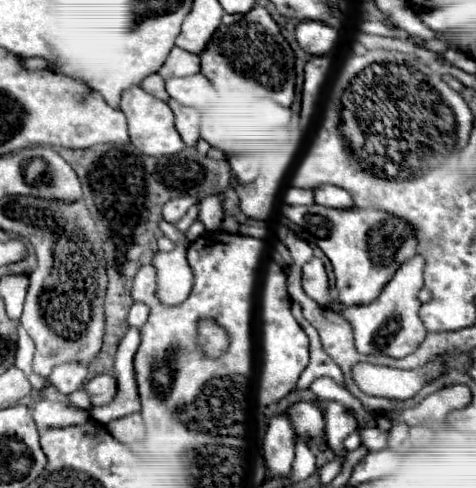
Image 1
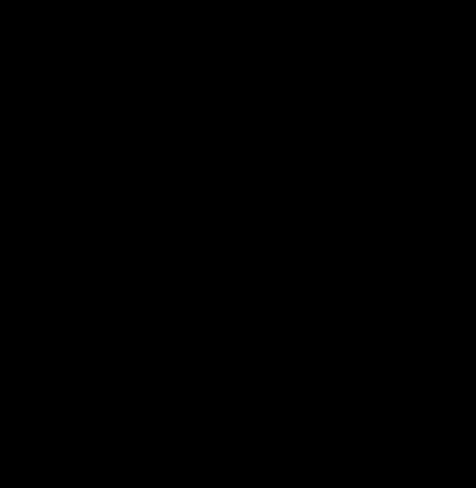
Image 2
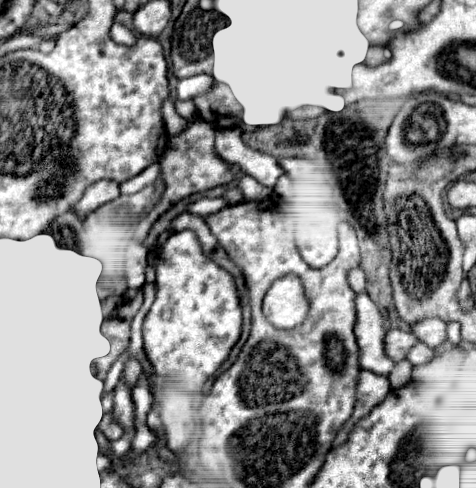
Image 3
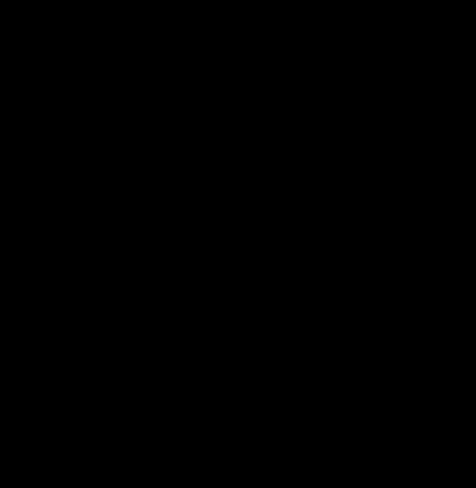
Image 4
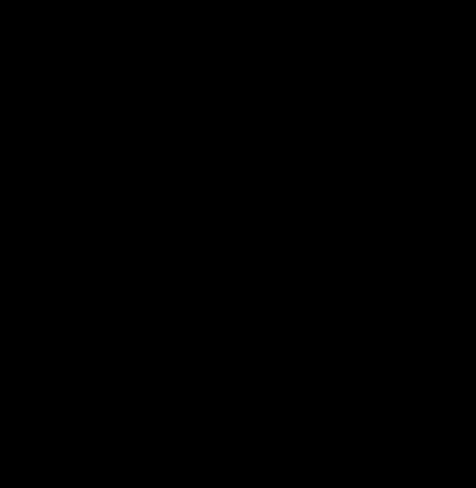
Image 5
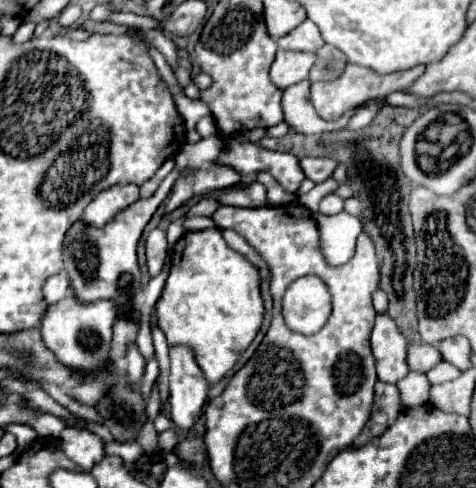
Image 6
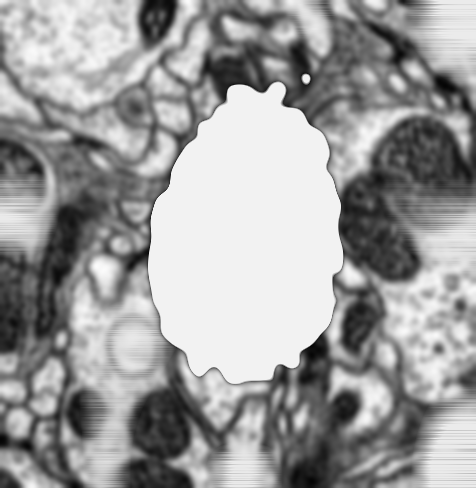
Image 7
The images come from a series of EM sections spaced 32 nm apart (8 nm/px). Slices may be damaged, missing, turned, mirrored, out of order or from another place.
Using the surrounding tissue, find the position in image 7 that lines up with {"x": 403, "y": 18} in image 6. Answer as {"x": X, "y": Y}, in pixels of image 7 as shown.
{"x": 65, "y": 54}

